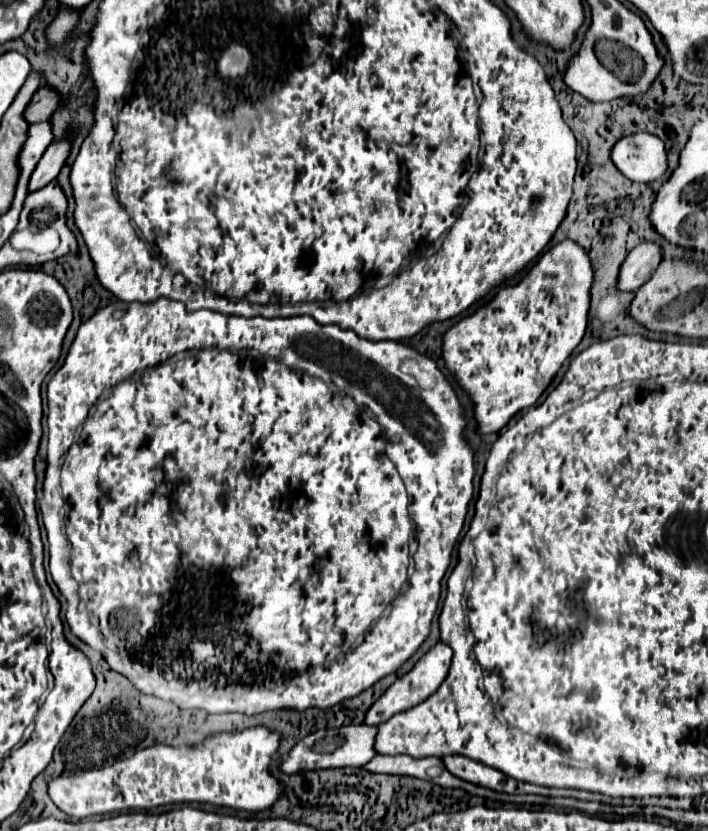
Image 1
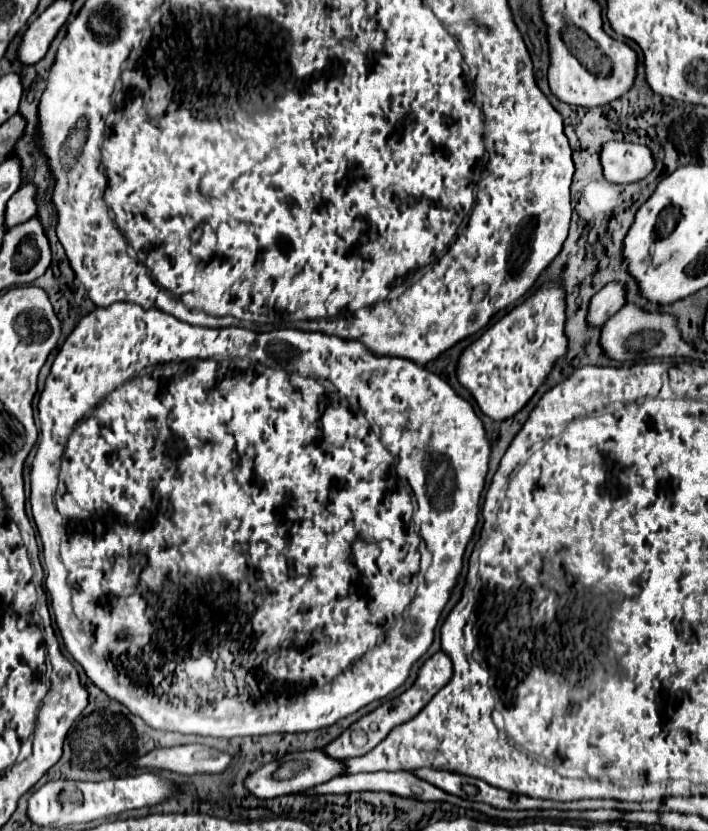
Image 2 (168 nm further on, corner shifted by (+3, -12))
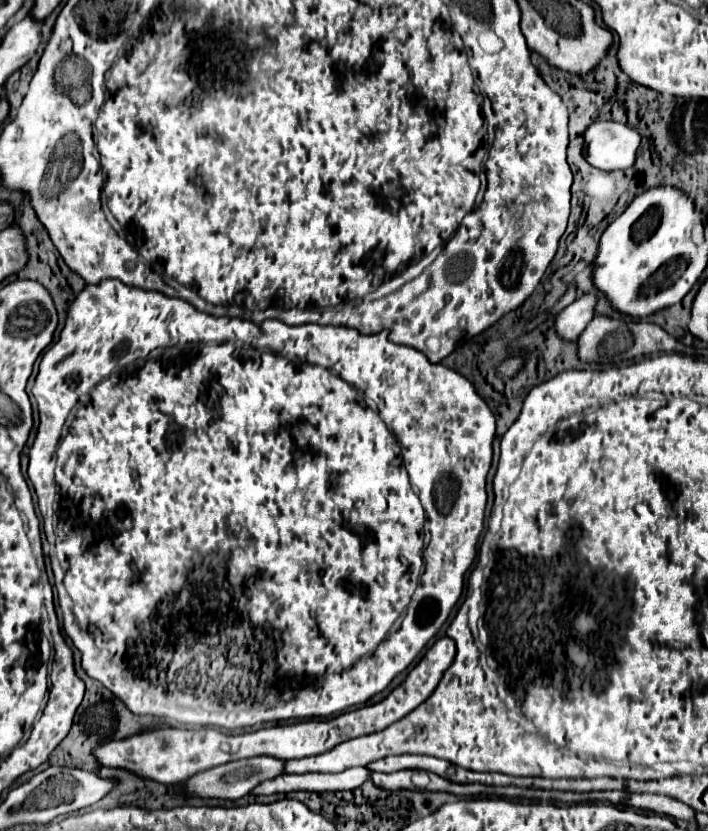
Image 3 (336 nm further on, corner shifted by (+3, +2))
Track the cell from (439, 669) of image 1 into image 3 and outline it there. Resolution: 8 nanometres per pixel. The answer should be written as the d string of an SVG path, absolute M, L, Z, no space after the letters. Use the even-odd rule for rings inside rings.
M438 638L422 656L422 660L408 672L406 680L396 686L384 700L376 704L362 706L358 710L340 714L332 720L310 720L300 722L292 726L274 726L274 728L262 728L256 732L246 734L222 734L216 728L200 728L200 730L156 730L156 732L142 732L138 736L130 736L126 740L112 740L110 744L104 744L98 748L98 762L108 768L126 768L130 772L136 772L144 778L152 778L162 784L176 784L184 782L190 776L204 772L208 768L226 764L230 760L242 760L252 756L276 756L284 760L292 758L304 758L304 756L316 756L332 750L336 744L368 736L374 732L380 732L394 724L396 720L410 714L416 706L420 706L438 686L444 670L452 664L456 654L456 646L450 638Z

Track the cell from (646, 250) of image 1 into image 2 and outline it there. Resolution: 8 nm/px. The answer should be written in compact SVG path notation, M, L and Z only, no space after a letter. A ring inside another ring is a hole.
M610 282L598 294L594 294L588 306L588 314L586 314L588 326L600 328L602 324L606 324L606 320L612 318L624 306L624 294L626 290L618 282Z

